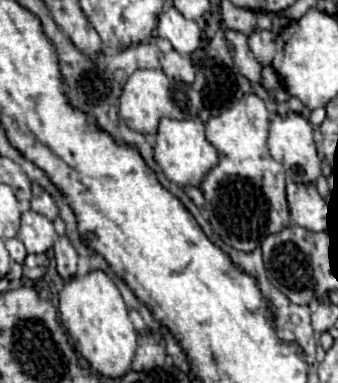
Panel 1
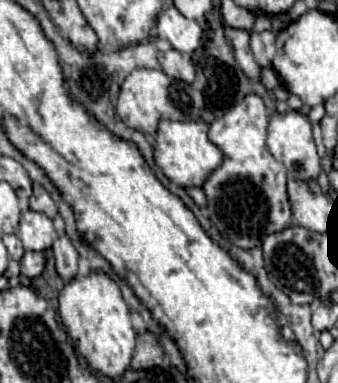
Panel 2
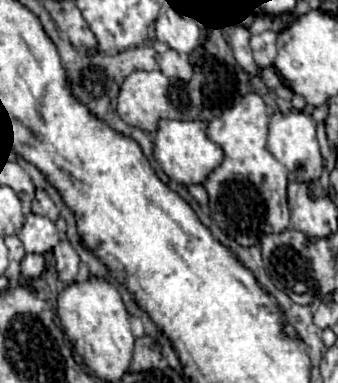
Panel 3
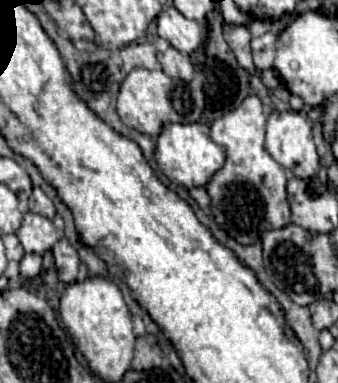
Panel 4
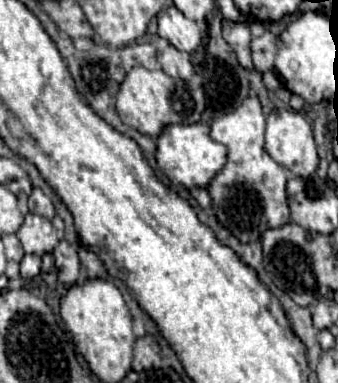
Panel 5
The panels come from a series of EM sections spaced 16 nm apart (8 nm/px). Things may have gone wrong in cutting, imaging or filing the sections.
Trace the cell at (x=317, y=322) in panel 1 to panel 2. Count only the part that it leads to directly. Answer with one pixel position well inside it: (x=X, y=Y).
(x=327, y=314)

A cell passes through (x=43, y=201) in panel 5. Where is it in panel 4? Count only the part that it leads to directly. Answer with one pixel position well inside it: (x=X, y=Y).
(x=40, y=203)

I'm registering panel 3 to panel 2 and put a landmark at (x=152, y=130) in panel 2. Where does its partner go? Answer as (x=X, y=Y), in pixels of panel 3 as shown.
(x=151, y=127)

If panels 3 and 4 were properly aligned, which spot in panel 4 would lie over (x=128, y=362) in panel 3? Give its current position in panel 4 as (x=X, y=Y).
(x=129, y=360)

